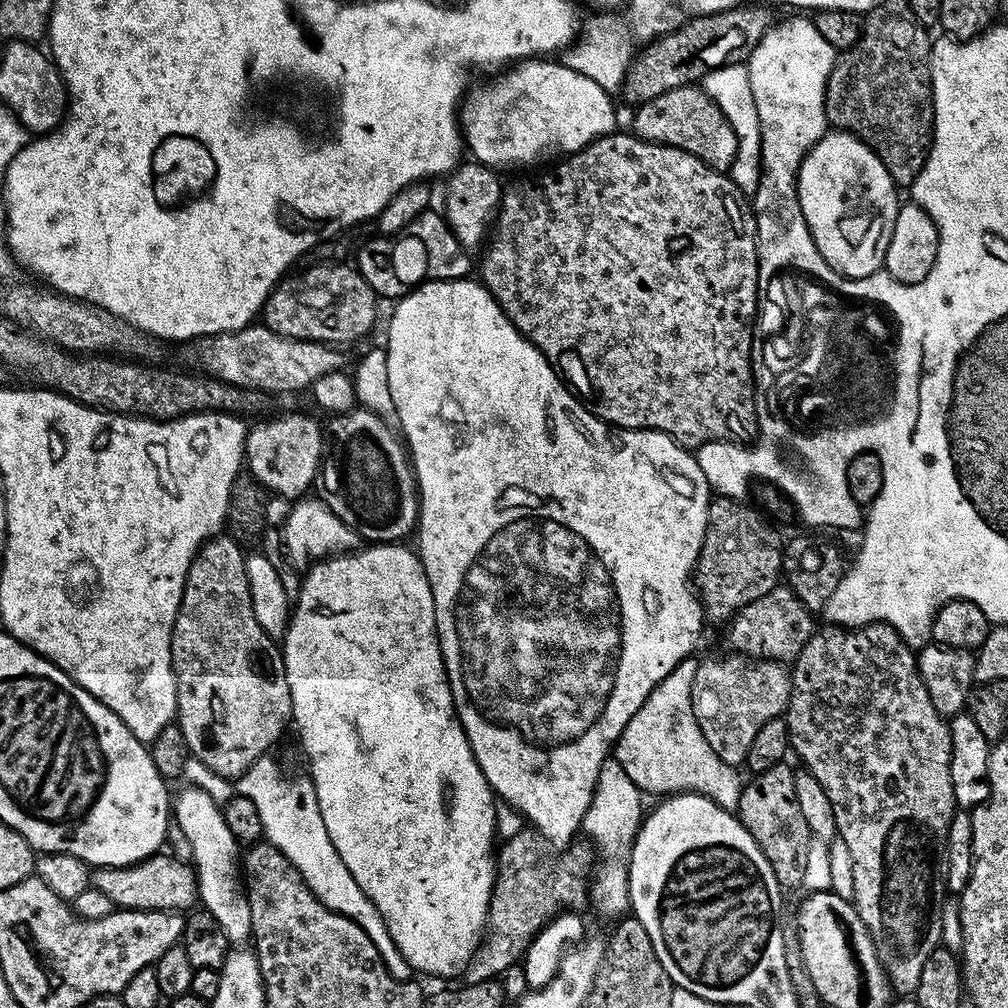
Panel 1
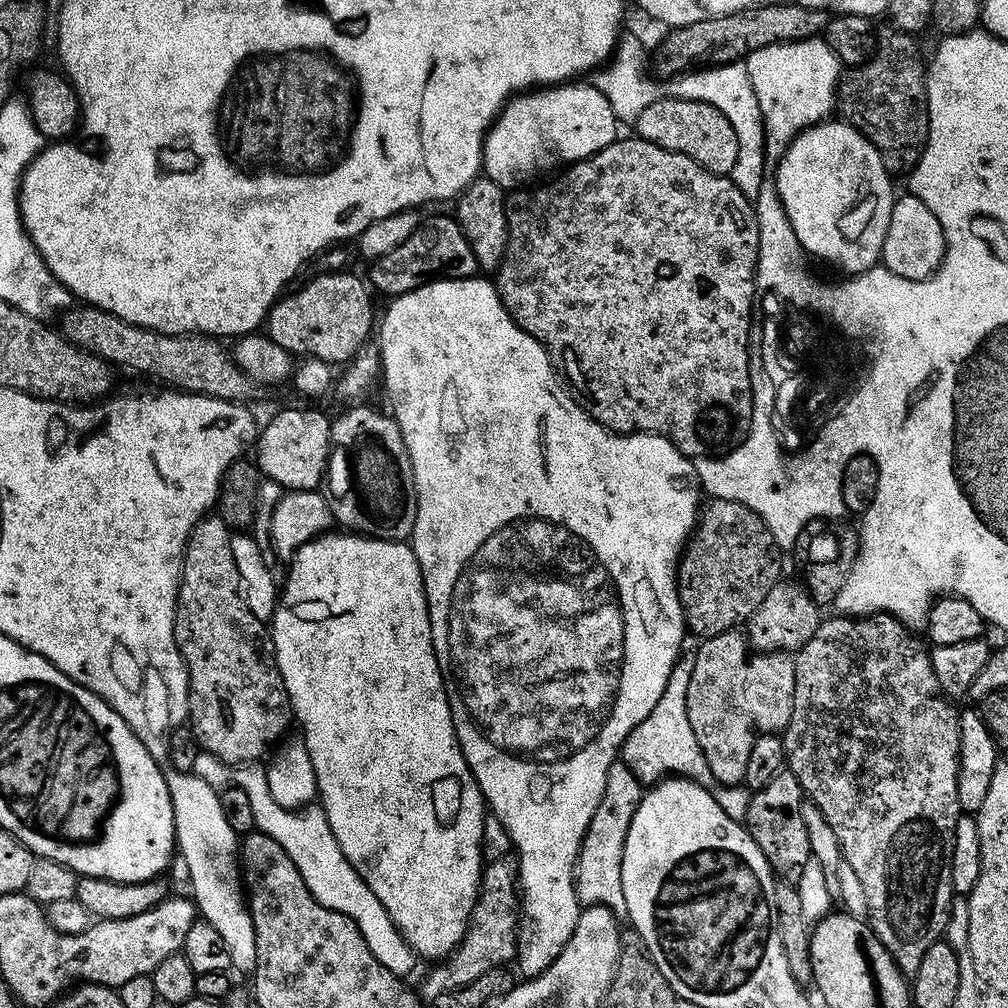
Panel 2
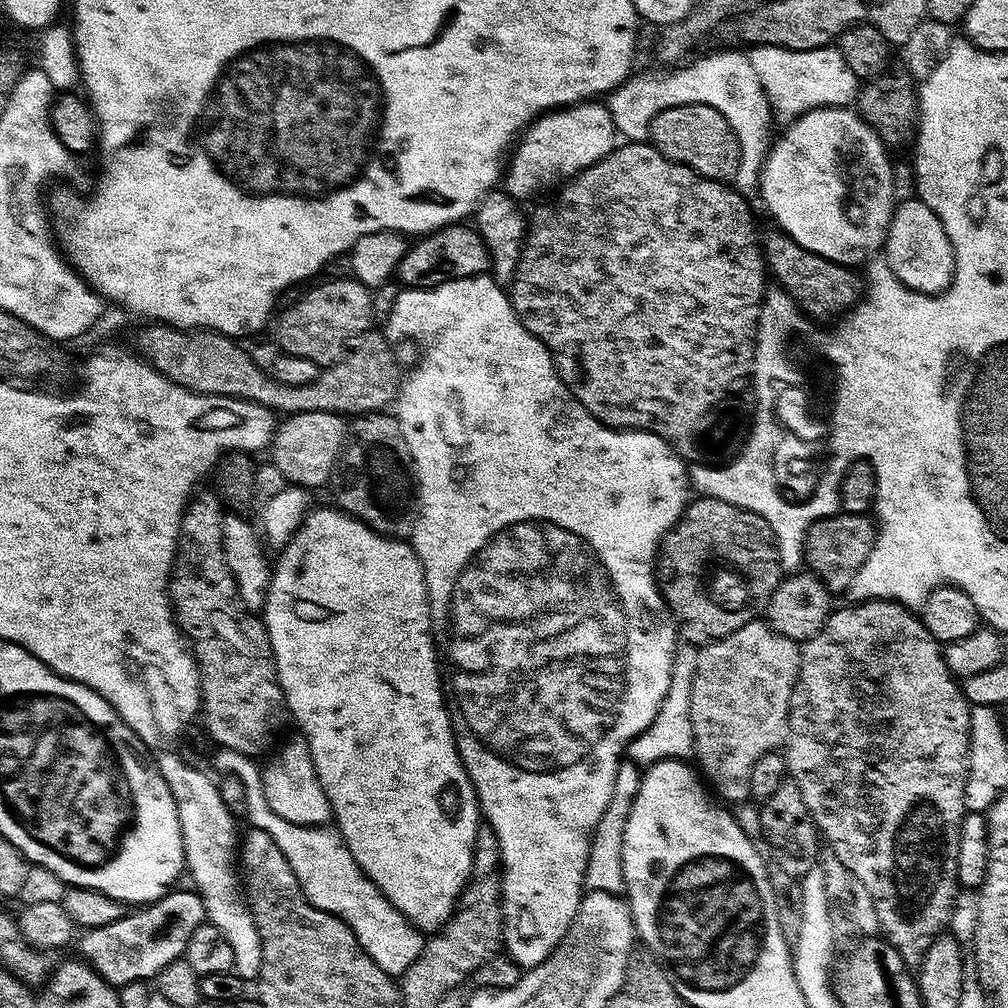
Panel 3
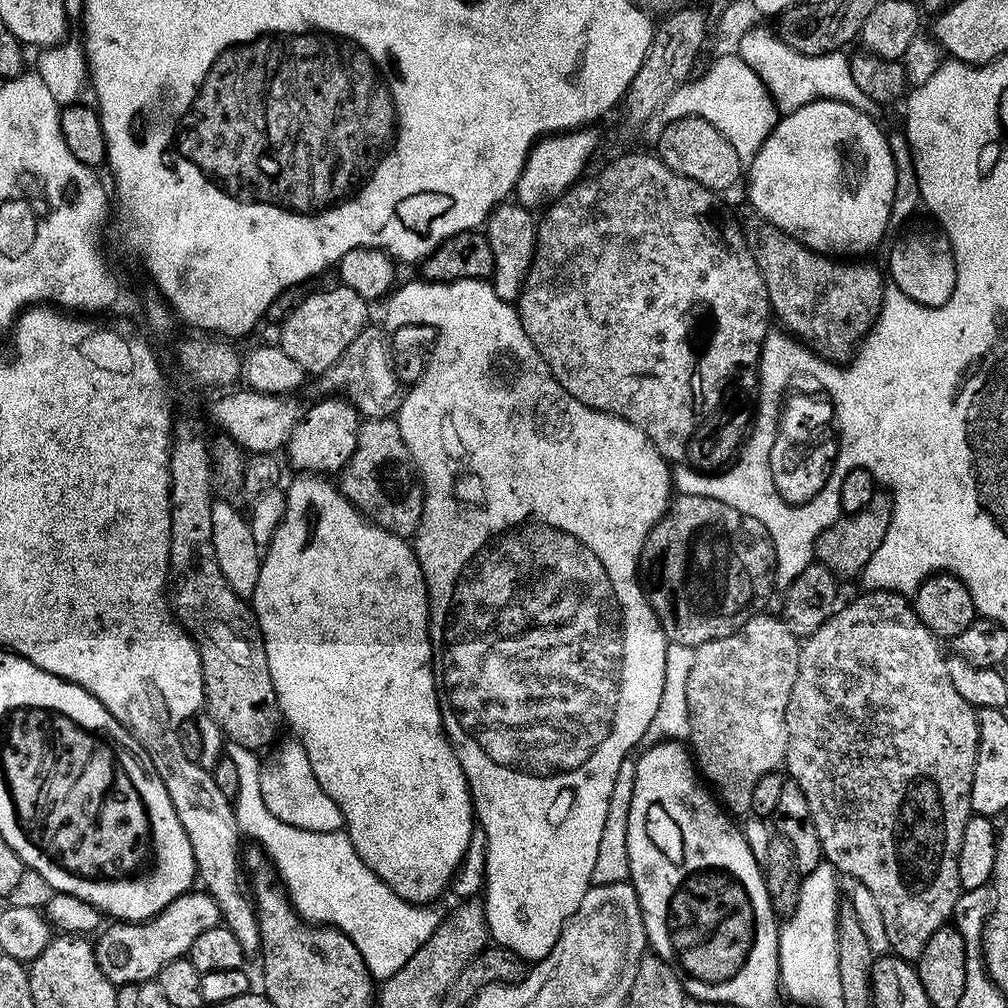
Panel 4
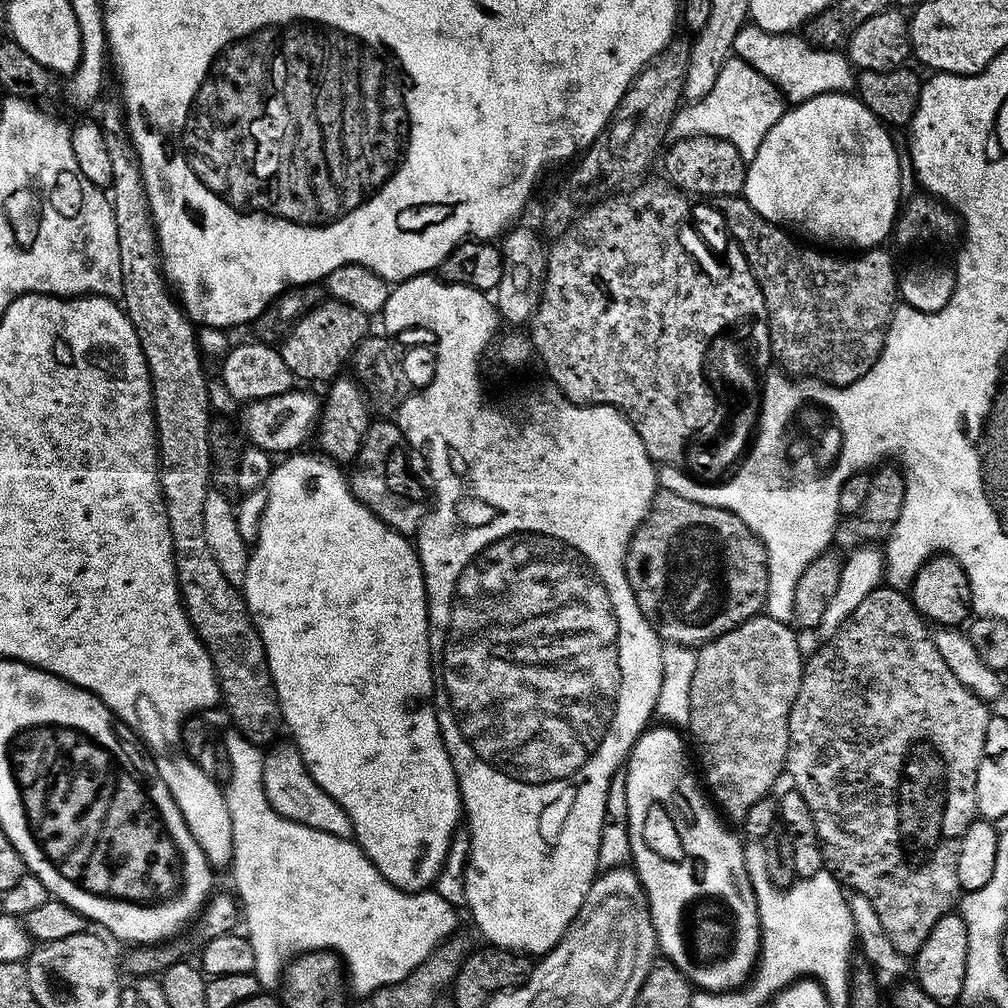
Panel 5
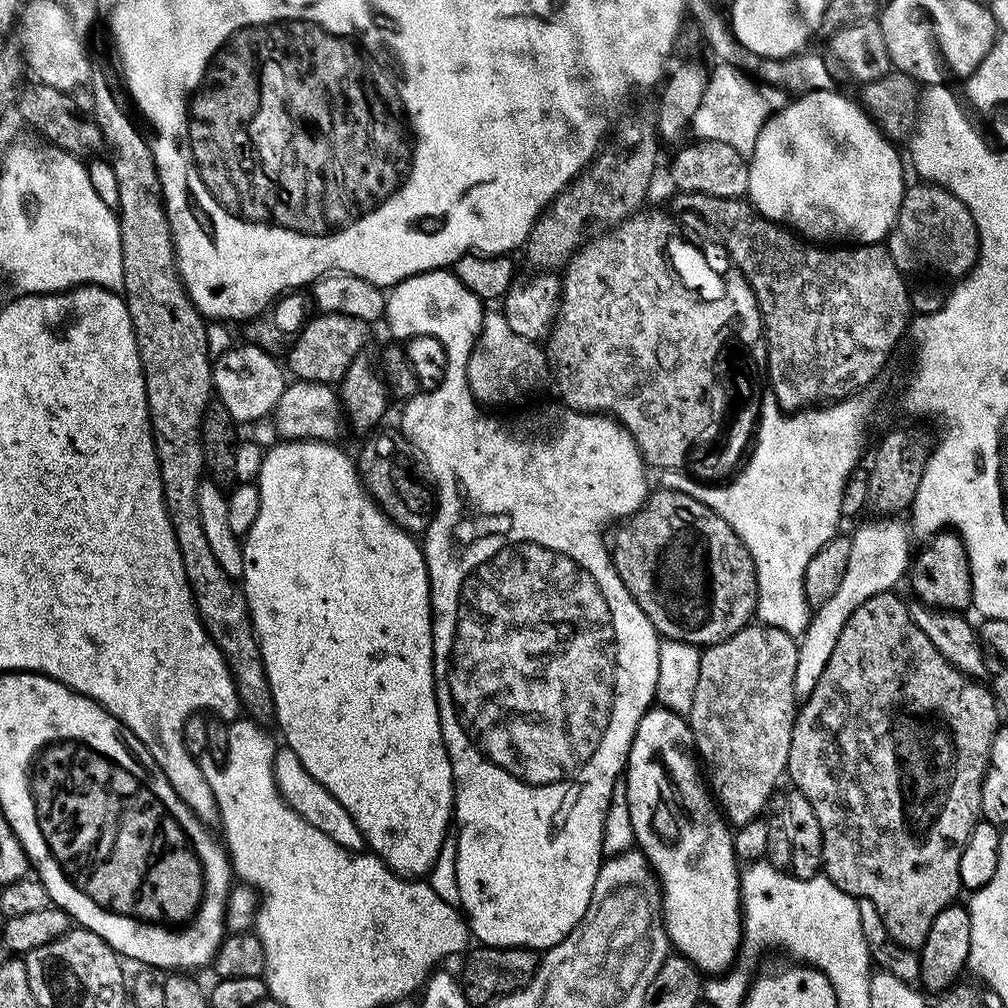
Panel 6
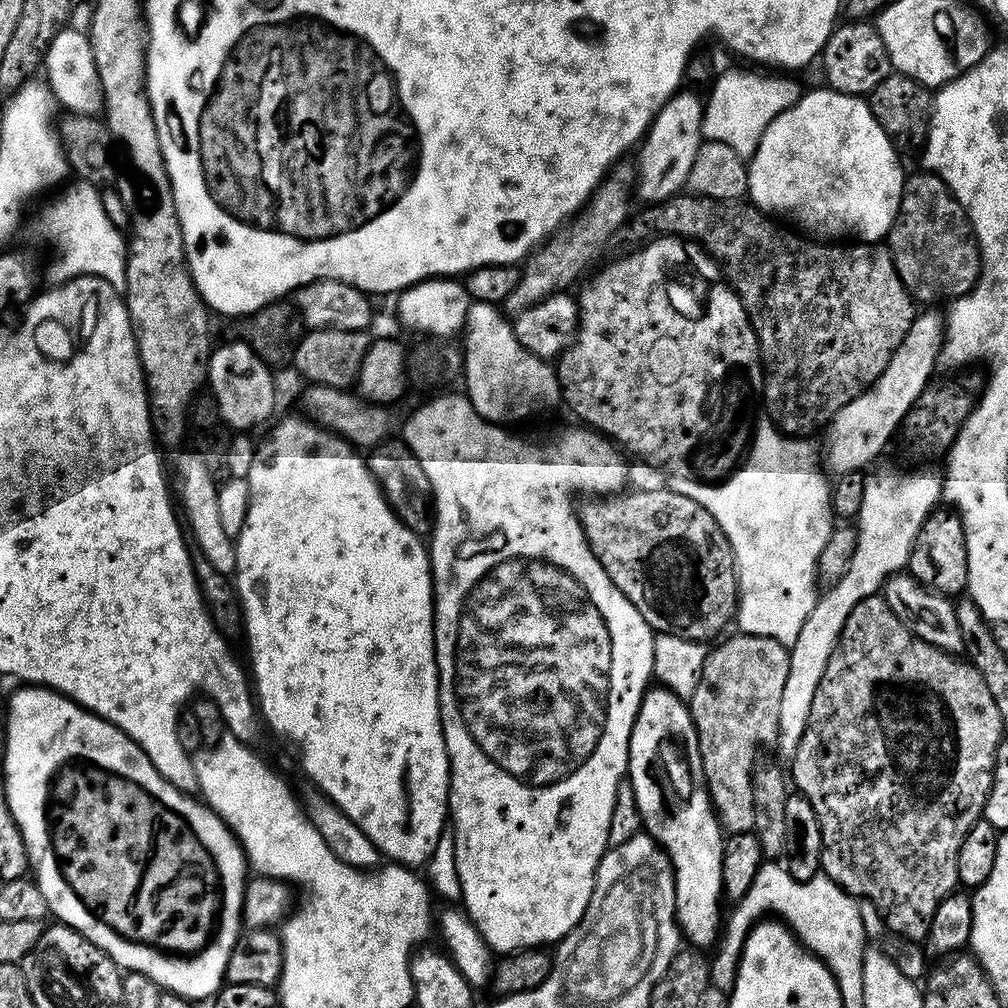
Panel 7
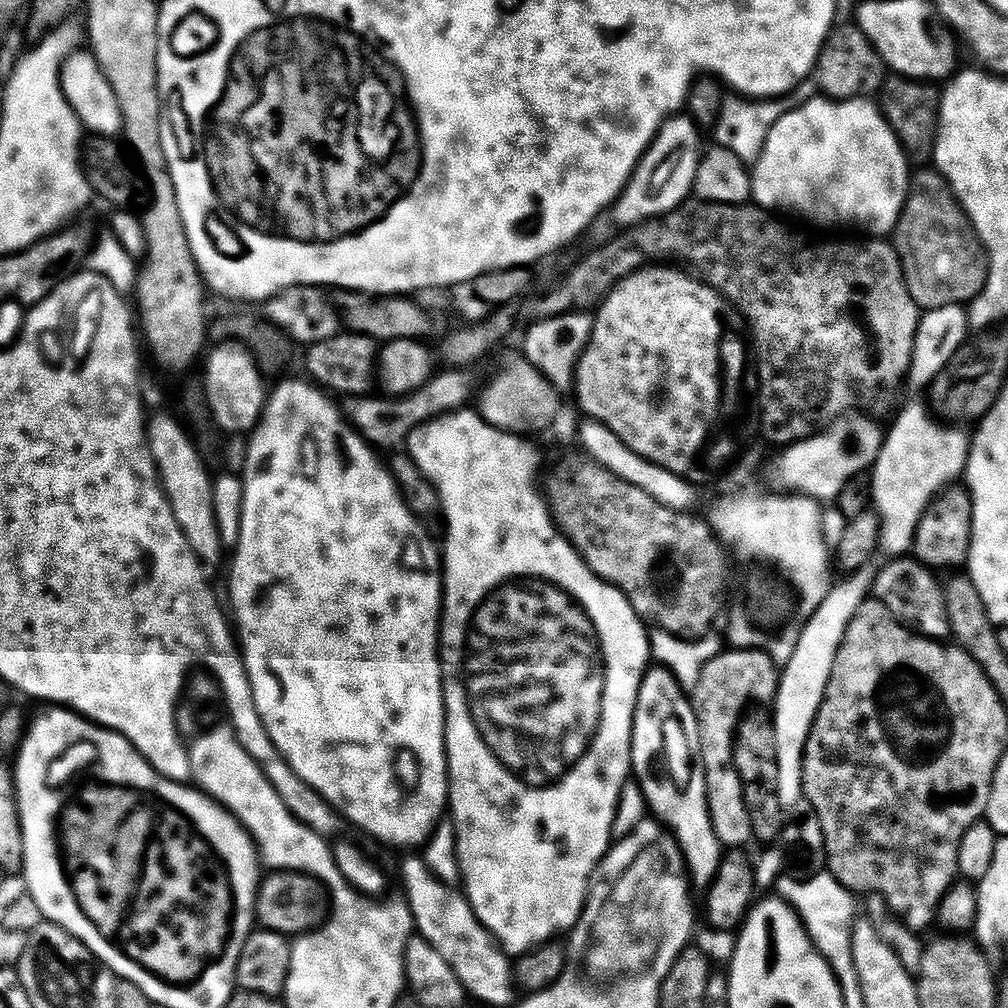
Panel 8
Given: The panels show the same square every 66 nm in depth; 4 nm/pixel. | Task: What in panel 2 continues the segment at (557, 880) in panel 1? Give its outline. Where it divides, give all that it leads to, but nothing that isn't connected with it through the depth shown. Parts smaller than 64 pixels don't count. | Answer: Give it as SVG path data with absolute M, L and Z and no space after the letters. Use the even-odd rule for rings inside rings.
M515 859L496 860L493 864L485 863L480 874L480 892L476 895L476 901L472 907L472 914L468 931L460 940L460 944L451 956L433 963L424 980L424 985L418 988L419 995L425 1001L438 998L438 994L446 994L455 988L466 986L474 982L474 978L482 978L495 968L502 968L512 963L518 956L518 864Z

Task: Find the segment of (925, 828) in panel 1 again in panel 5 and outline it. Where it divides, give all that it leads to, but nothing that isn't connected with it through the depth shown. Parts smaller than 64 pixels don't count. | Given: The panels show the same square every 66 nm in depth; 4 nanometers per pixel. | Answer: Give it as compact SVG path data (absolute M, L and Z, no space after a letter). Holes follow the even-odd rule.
M881 586L866 594L866 598L858 602L854 614L850 614L847 622L821 644L824 645L812 657L807 657L804 677L790 710L786 776L792 779L791 787L795 792L806 798L806 806L810 806L827 871L845 889L851 890L857 896L870 898L870 906L874 906L882 922L882 930L886 930L890 942L894 942L894 946L904 956L912 958L918 950L922 950L922 942L930 938L930 930L934 930L938 918L953 911L962 895L958 882L958 850L962 834L966 834L966 826L970 826L970 822L978 816L976 779L978 762L982 758L982 746L986 742L989 705L970 694L970 690L966 690L966 686L962 686L962 682L954 678L950 666L946 666L942 654L938 654L938 646L934 646L929 625L923 616L916 613L911 595L905 594L901 589Z

